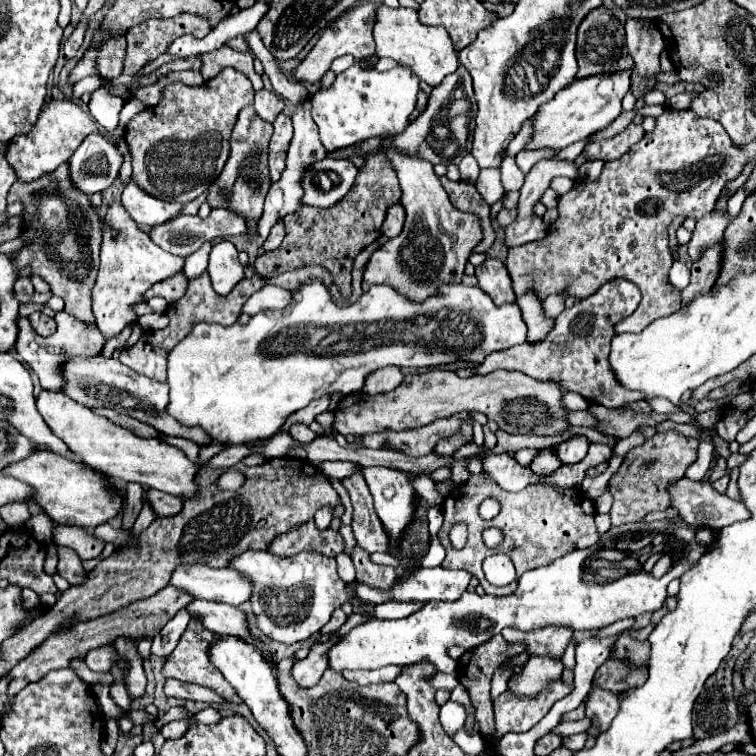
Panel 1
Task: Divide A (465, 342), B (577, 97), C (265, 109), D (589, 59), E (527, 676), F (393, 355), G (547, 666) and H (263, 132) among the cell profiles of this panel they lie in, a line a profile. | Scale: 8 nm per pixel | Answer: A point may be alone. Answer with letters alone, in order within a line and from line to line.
A F
B
C
D
E G
H

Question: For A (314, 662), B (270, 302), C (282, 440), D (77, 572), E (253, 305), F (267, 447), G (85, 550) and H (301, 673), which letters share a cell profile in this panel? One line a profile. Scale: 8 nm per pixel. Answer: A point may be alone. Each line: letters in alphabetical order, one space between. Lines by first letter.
A H
B E
C F
D
G

